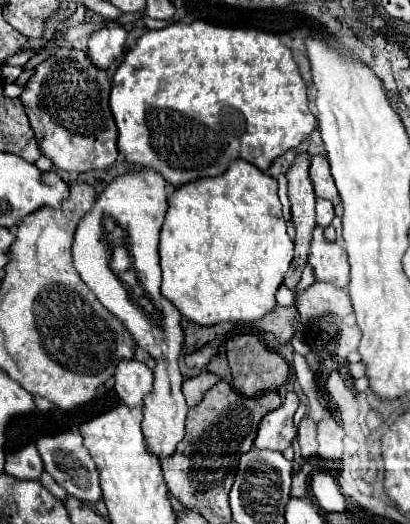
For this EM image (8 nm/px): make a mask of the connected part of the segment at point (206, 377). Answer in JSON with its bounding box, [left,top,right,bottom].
[183,372,221,408]

